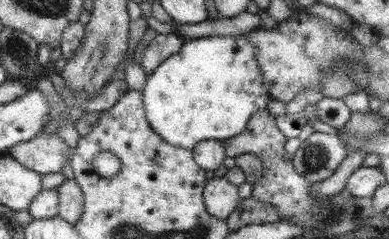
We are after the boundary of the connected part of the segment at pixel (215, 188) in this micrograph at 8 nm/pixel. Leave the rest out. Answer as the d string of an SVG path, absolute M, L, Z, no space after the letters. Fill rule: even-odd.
M214 177L205 183L202 191L205 212L219 220L226 220L235 208L240 198L238 186L223 177Z

